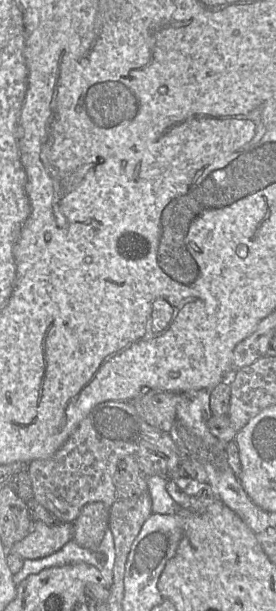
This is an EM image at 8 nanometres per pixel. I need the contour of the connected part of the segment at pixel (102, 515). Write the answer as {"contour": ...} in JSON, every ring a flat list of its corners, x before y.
{"contour":[[103,502,86,504,73,522,73,540,81,547,96,550,109,528,110,507]]}

